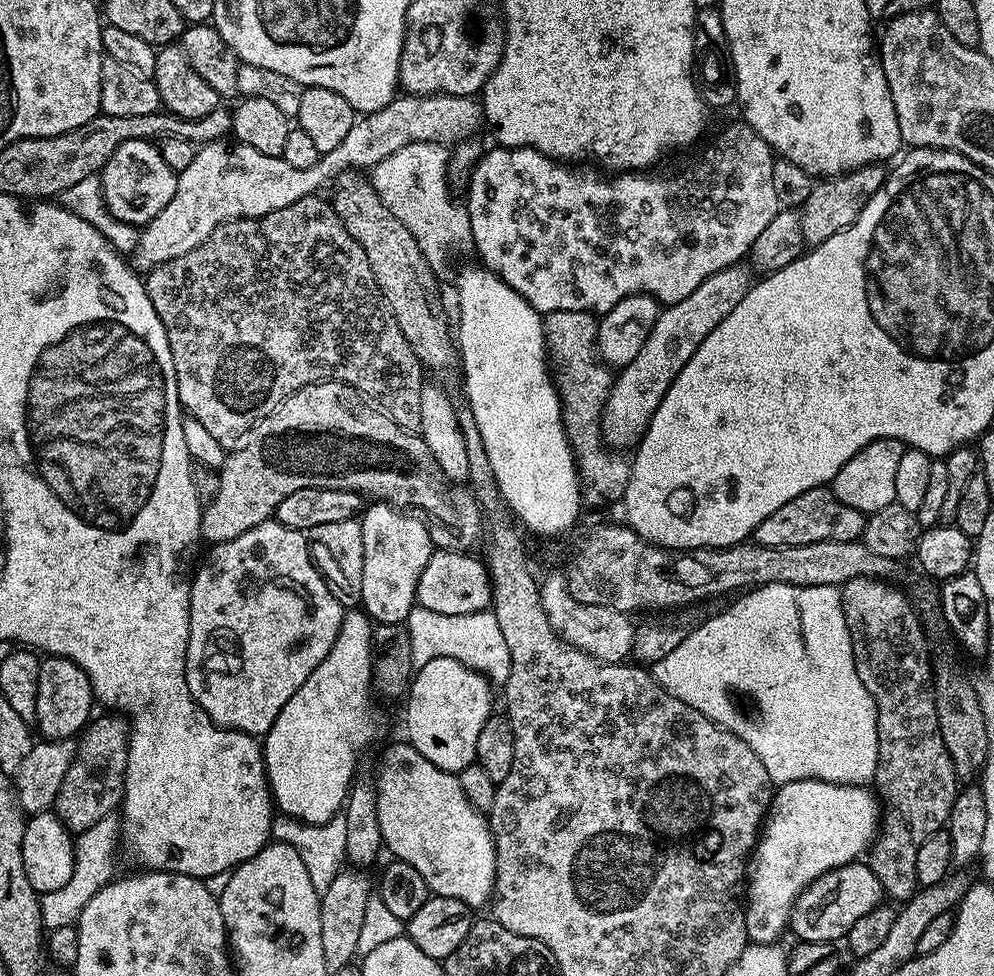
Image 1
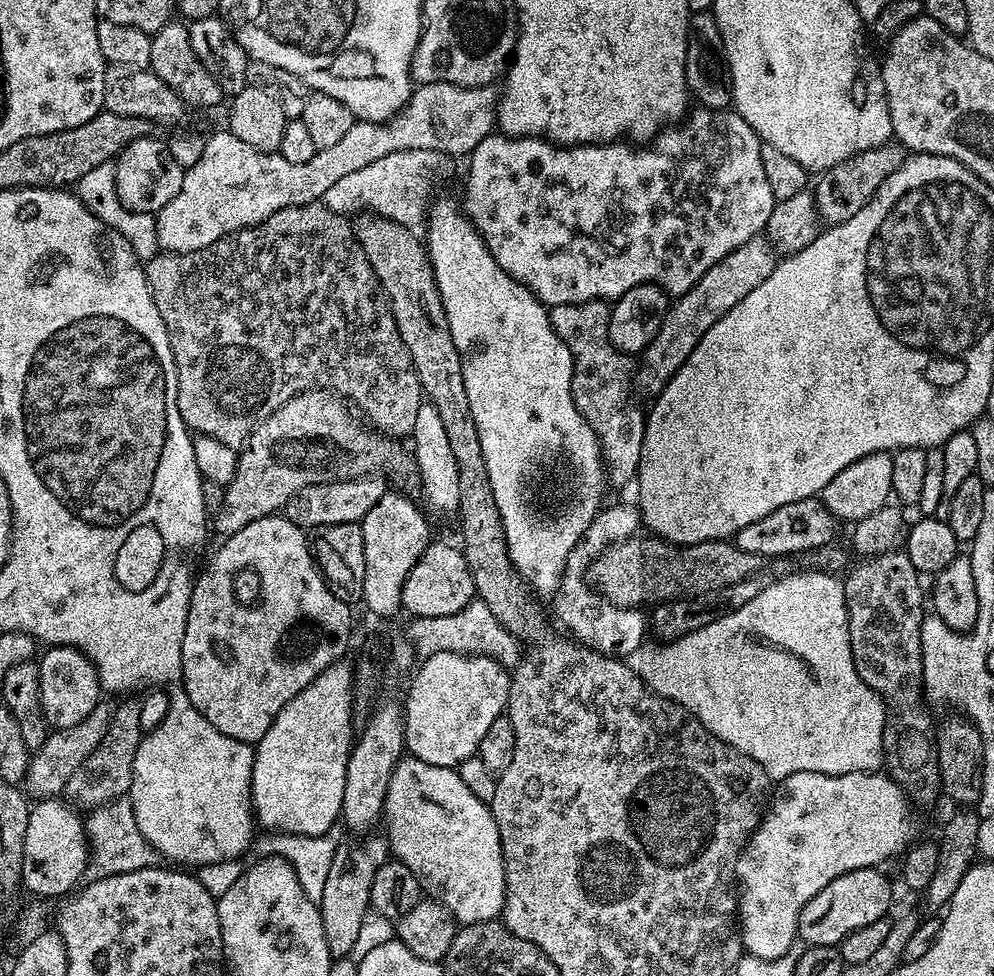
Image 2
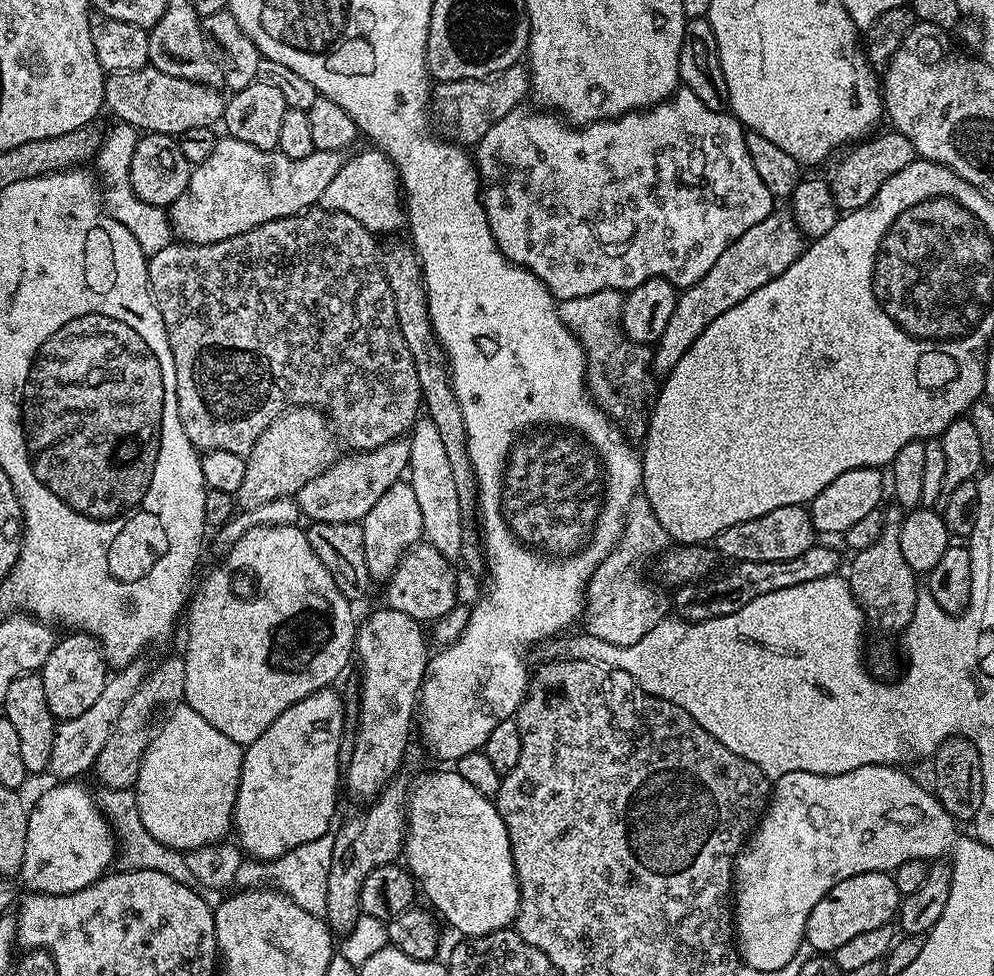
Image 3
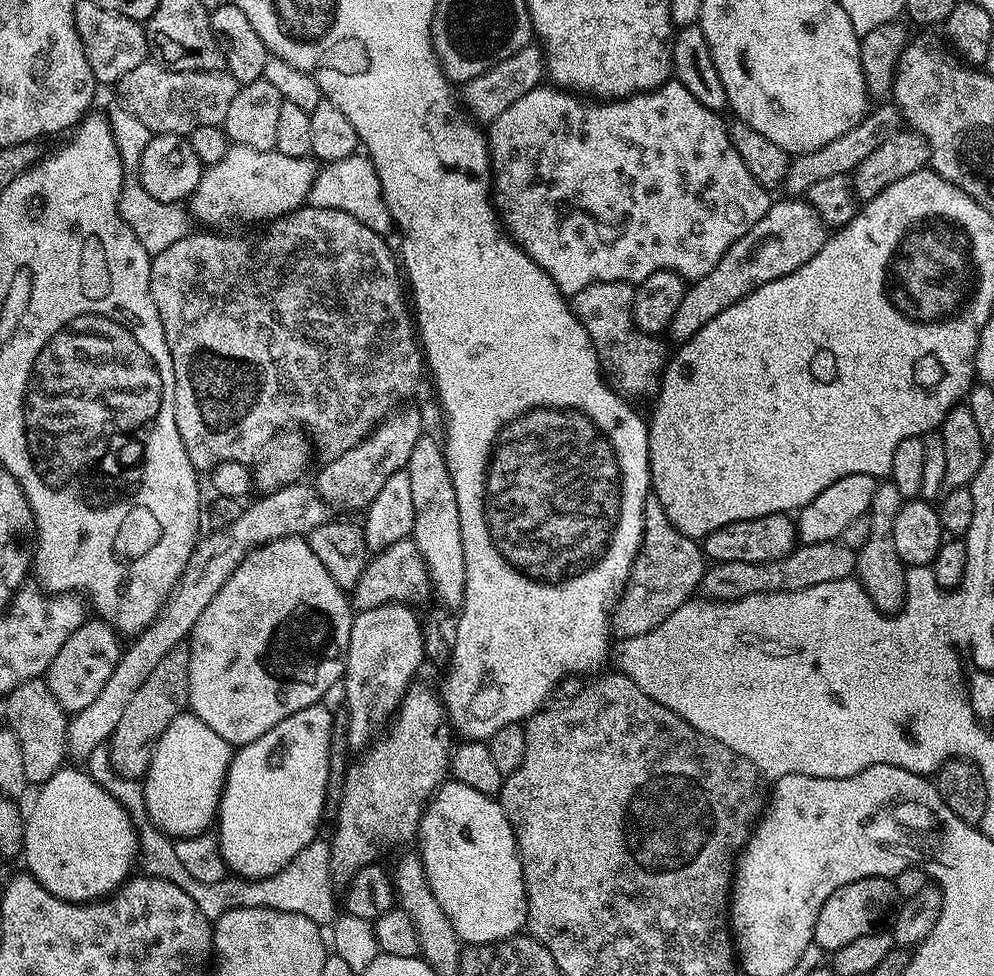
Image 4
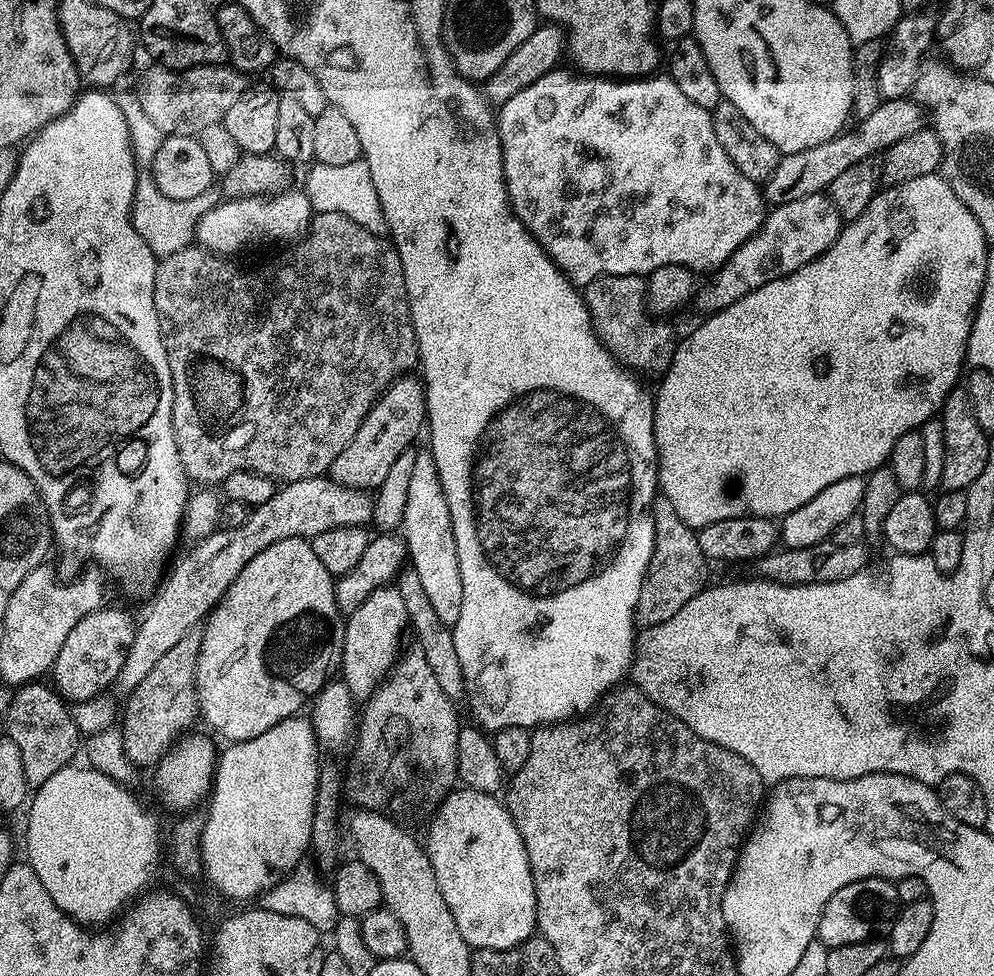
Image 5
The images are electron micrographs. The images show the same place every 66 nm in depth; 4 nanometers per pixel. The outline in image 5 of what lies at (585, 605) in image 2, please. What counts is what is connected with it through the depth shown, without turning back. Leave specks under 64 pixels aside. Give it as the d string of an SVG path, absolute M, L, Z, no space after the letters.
M657 495L652 502L654 518L654 550L650 558L648 573L642 582L642 594L636 607L636 623L644 628L652 628L656 624L666 622L666 618L674 618L694 594L698 594L709 583L708 567L710 561L698 544L697 533L674 510L670 498Z

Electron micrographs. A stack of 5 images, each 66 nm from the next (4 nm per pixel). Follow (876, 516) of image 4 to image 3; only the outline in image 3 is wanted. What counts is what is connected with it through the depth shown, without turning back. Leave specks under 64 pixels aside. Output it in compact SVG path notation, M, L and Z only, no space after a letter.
M892 506L886 512L886 520L882 534L874 546L866 546L866 550L855 553L851 558L852 565L846 568L846 583L852 587L852 593L856 595L856 601L864 611L864 619L872 624L880 632L903 633L909 622L914 618L914 606L918 595L916 580L918 574L902 558L902 546L900 545L899 525L902 512L899 507Z

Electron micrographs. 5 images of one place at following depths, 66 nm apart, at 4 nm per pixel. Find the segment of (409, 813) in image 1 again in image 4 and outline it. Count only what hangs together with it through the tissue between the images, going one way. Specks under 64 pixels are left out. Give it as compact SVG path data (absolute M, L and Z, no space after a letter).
M449 778L440 785L440 789L432 795L432 799L428 801L422 818L420 819L420 830L418 833L418 841L420 840L420 848L418 847L418 855L426 878L430 882L430 890L434 894L434 898L438 898L438 906L442 906L442 910L446 910L446 918L450 918L450 922L454 926L456 935L460 937L465 945L469 944L492 944L496 940L504 940L507 936L516 936L528 923L528 899L526 898L526 890L524 889L524 875L522 874L522 862L518 854L518 846L516 839L512 833L510 822L506 818L506 814L500 808L499 799L479 793L471 786L464 784L462 781Z

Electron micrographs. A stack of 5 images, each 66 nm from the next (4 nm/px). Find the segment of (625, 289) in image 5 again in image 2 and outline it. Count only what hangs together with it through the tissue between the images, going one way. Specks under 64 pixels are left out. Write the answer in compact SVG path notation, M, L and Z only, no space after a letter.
M587 300L581 304L567 304L548 308L548 317L562 342L572 355L572 397L600 441L610 480L624 484L633 479L640 467L644 441L645 409L631 404L630 390L634 386L634 360L629 353L620 352L610 342L608 323L612 309L609 301Z

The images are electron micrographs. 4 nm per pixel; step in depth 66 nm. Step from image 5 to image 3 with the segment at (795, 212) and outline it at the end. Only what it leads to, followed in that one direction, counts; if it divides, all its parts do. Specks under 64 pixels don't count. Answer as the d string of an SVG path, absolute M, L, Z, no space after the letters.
M773 214L768 216L758 226L750 226L742 238L738 238L726 250L722 250L718 262L706 270L704 277L689 288L683 289L677 295L674 314L670 314L670 323L666 326L662 338L652 348L652 370L657 377L663 378L670 375L674 366L678 366L678 358L694 346L698 334L718 318L718 314L726 314L730 306L738 306L742 298L750 298L754 290L766 286L782 270L790 270L796 259L804 253L806 237L791 215Z

